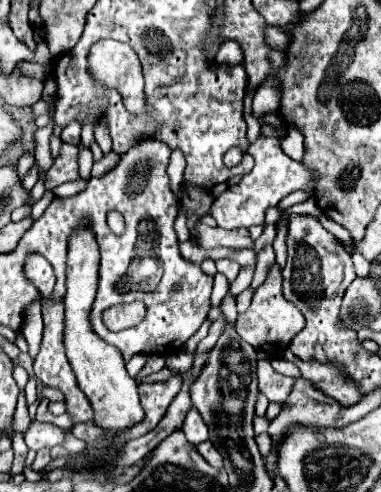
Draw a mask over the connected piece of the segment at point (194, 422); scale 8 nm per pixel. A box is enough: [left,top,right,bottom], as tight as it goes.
[182,409,208,445]

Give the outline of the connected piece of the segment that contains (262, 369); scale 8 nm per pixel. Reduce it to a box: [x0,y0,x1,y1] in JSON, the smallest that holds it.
[257,359,294,403]

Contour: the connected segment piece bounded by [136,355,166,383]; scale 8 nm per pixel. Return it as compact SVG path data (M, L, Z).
M150 355L150 359L148 359L148 363L146 363L146 367L138 373L138 377L136 377L136 381L140 383L146 375L150 375L150 373L156 373L156 371L160 371L160 369L164 369L164 357L160 357L160 355Z

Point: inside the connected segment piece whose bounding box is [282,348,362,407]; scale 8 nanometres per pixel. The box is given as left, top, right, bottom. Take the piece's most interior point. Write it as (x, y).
(325, 378)

